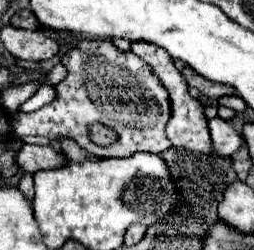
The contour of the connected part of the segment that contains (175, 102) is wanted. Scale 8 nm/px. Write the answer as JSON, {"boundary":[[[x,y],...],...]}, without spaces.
{"boundary":[[[146,41],[132,43],[132,53],[136,53],[140,59],[144,59],[154,69],[160,83],[166,85],[166,91],[170,95],[170,109],[172,109],[170,123],[166,125],[166,135],[172,141],[172,145],[182,147],[186,151],[194,151],[194,153],[214,153],[210,135],[208,135],[208,119],[204,115],[204,105],[188,93],[188,85],[186,85],[184,77],[178,73],[178,69],[174,67],[174,61],[170,59],[170,55],[166,51],[162,51],[162,47],[150,45]]]}

